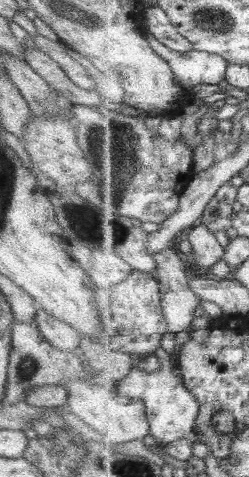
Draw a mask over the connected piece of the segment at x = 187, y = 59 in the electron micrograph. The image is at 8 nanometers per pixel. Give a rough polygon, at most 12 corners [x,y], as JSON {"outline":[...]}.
{"outline":[[146,31],[146,40],[173,68],[184,90],[225,81],[229,63],[196,49],[168,48]]}

